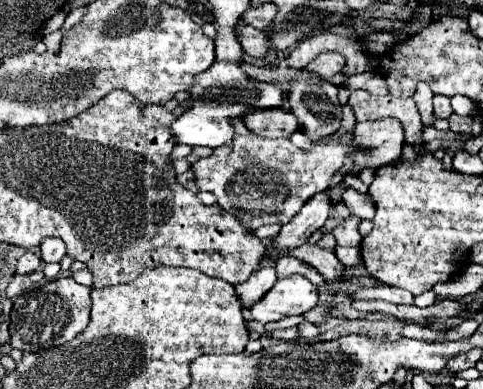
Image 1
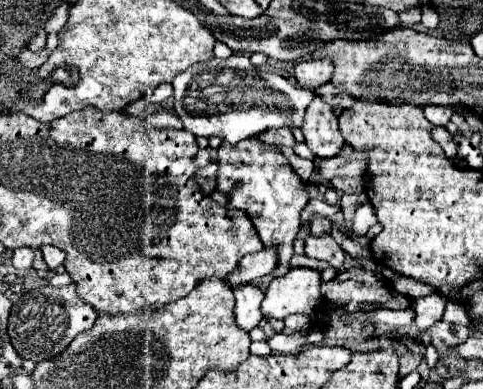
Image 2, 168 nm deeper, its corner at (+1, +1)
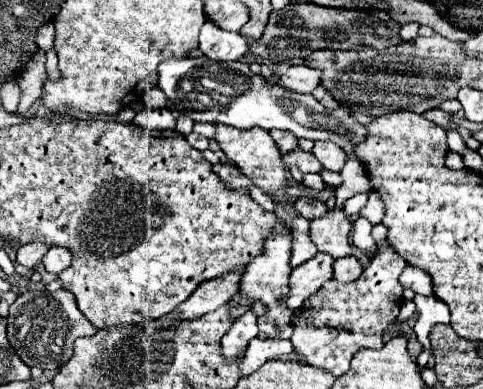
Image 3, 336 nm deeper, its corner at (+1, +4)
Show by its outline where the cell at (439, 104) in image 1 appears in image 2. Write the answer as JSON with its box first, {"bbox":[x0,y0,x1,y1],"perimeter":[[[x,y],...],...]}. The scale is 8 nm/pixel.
{"bbox":[423,106,453,128],"perimeter":[[[425,106],[423,112],[425,112],[425,118],[429,122],[433,122],[435,126],[443,126],[445,128],[447,122],[451,120],[453,108],[449,108],[449,106]]]}

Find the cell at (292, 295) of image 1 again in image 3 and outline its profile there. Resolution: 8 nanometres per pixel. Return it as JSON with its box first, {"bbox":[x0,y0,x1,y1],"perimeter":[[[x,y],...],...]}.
{"bbox":[283,253,333,311],"perimeter":[[[317,253],[313,259],[295,267],[289,277],[291,293],[283,299],[283,303],[291,311],[297,311],[297,307],[301,307],[301,303],[305,303],[313,293],[319,291],[319,287],[327,279],[333,277],[331,265],[333,265],[333,257],[329,257],[325,253]]]}

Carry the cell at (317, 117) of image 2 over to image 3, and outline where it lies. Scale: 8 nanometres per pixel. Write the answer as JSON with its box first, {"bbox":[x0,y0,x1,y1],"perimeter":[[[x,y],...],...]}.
{"bbox":[313,141,345,171],"perimeter":[[[315,141],[313,147],[313,155],[323,163],[325,169],[329,171],[341,171],[343,163],[345,163],[345,151],[341,151],[341,147],[337,147],[331,141]]]}

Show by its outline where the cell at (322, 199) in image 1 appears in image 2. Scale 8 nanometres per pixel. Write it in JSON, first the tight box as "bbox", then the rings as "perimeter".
{"bbox":[225,248,277,288],"perimeter":[[[263,248],[261,252],[249,254],[239,260],[239,266],[227,274],[225,282],[229,288],[237,288],[243,284],[251,284],[253,280],[271,274],[277,266],[277,252],[275,248]]]}

